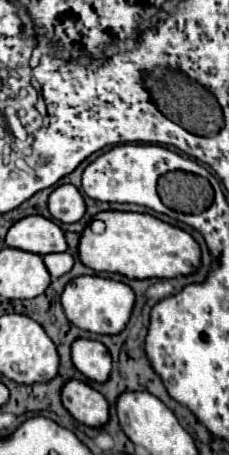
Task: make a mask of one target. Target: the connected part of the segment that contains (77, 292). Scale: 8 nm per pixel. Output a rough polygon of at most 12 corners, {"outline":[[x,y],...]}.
{"outline":[[79,276],[61,296],[77,328],[113,336],[135,294],[111,278]]}

